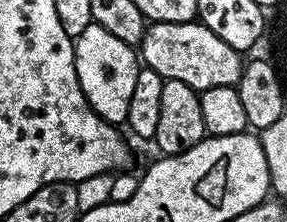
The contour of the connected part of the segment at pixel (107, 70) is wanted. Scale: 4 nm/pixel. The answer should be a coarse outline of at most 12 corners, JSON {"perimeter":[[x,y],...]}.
{"perimeter":[[97,24],[75,37],[88,105],[123,125],[141,65]]}

